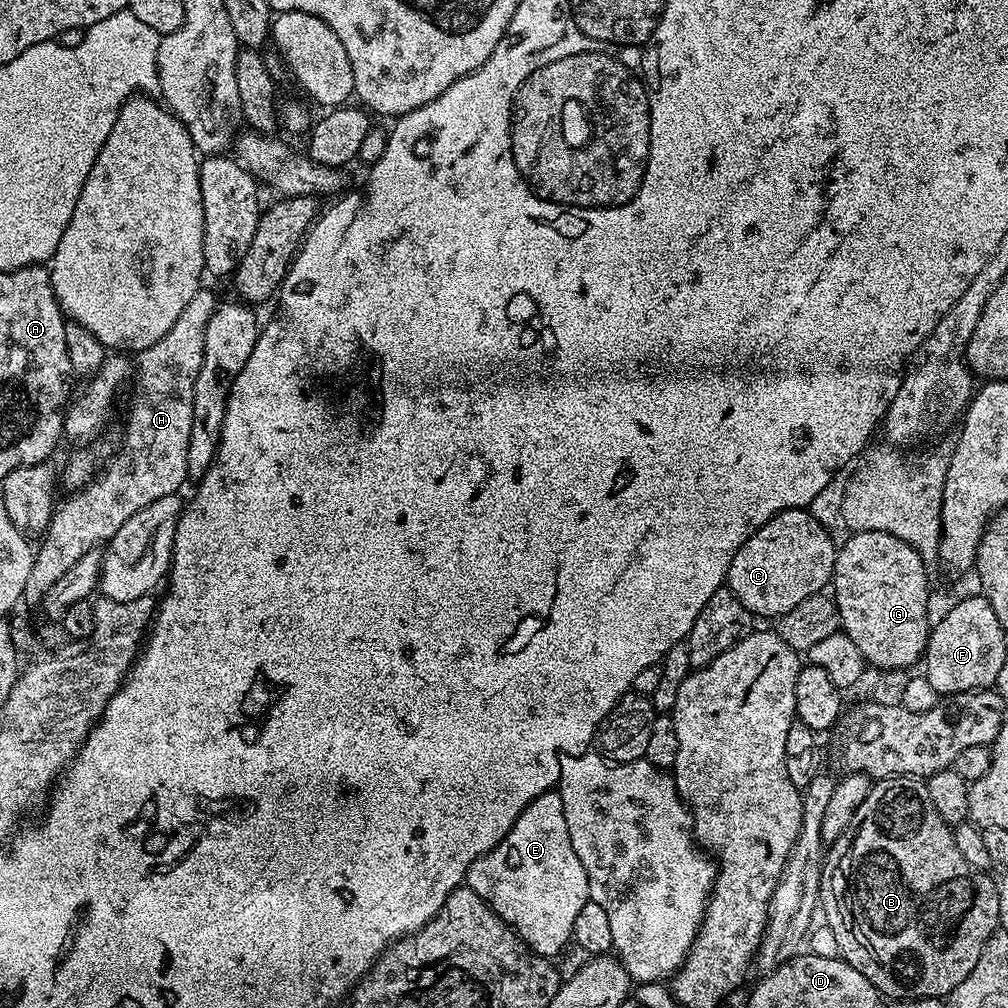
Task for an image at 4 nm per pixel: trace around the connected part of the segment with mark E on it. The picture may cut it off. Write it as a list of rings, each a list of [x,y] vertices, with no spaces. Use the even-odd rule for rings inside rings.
[[[559,791],[538,794],[510,826],[506,838],[468,867],[466,886],[487,902],[540,956],[556,958],[572,940],[574,918],[590,899],[586,870],[570,846]]]

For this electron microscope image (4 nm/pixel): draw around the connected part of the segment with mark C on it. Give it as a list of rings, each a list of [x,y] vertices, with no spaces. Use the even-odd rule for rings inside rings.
[[[791,508],[780,512],[770,518],[770,522],[763,524],[753,536],[746,538],[738,554],[734,554],[734,562],[730,562],[728,567],[726,586],[736,595],[738,602],[742,602],[742,606],[752,612],[753,617],[784,616],[794,610],[798,602],[806,602],[806,598],[821,595],[831,585],[838,544],[837,541],[832,541],[832,536],[824,529],[823,522],[810,513],[808,508]]]

